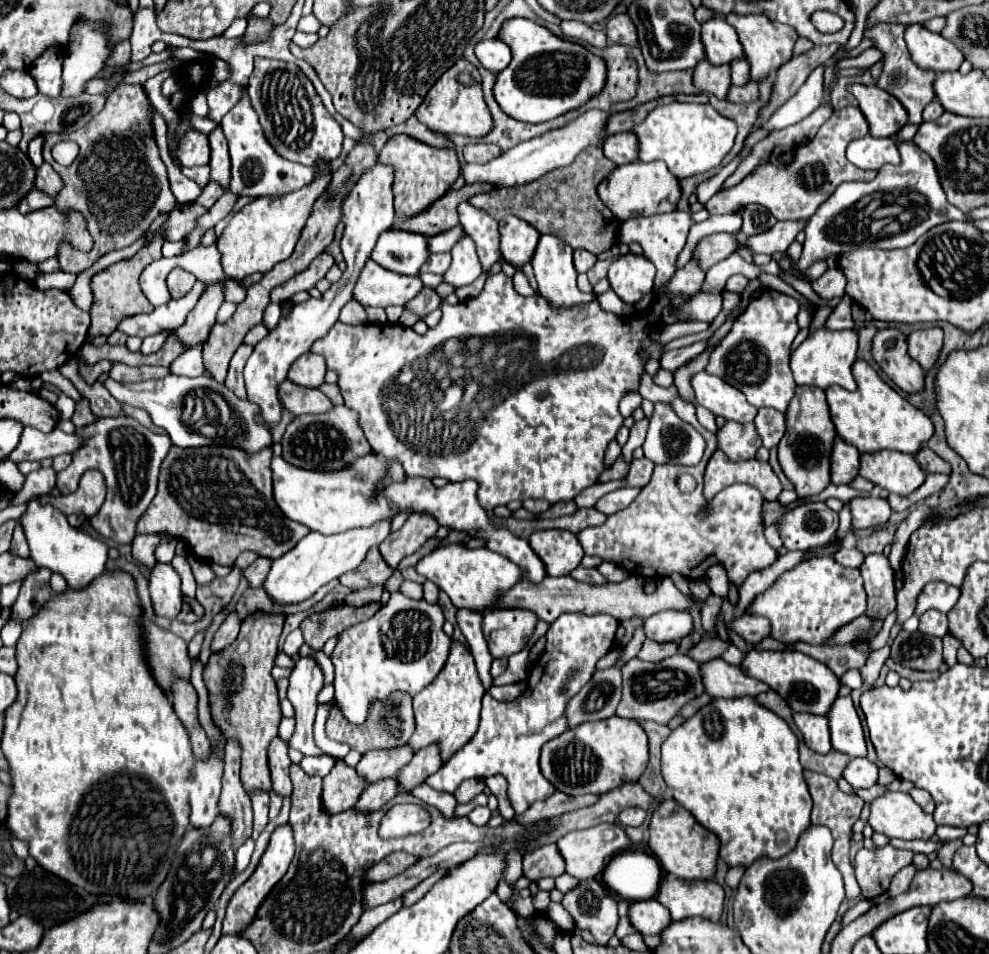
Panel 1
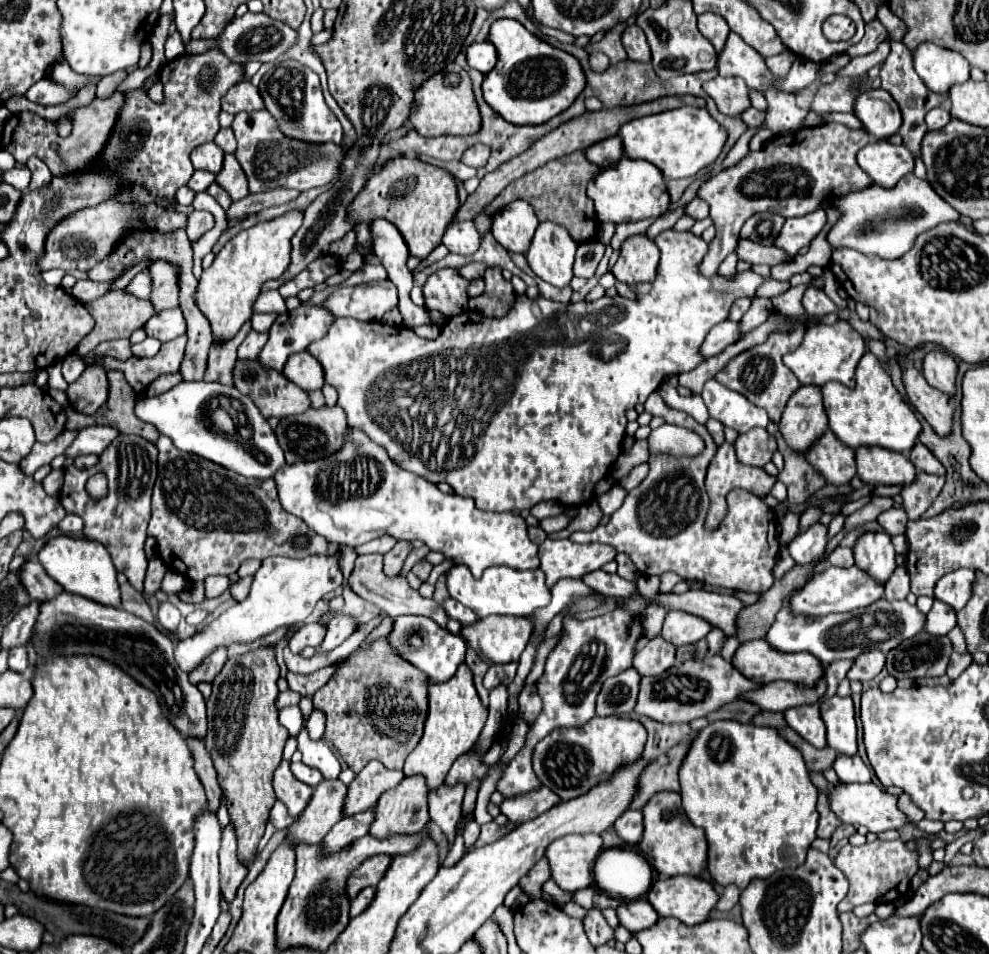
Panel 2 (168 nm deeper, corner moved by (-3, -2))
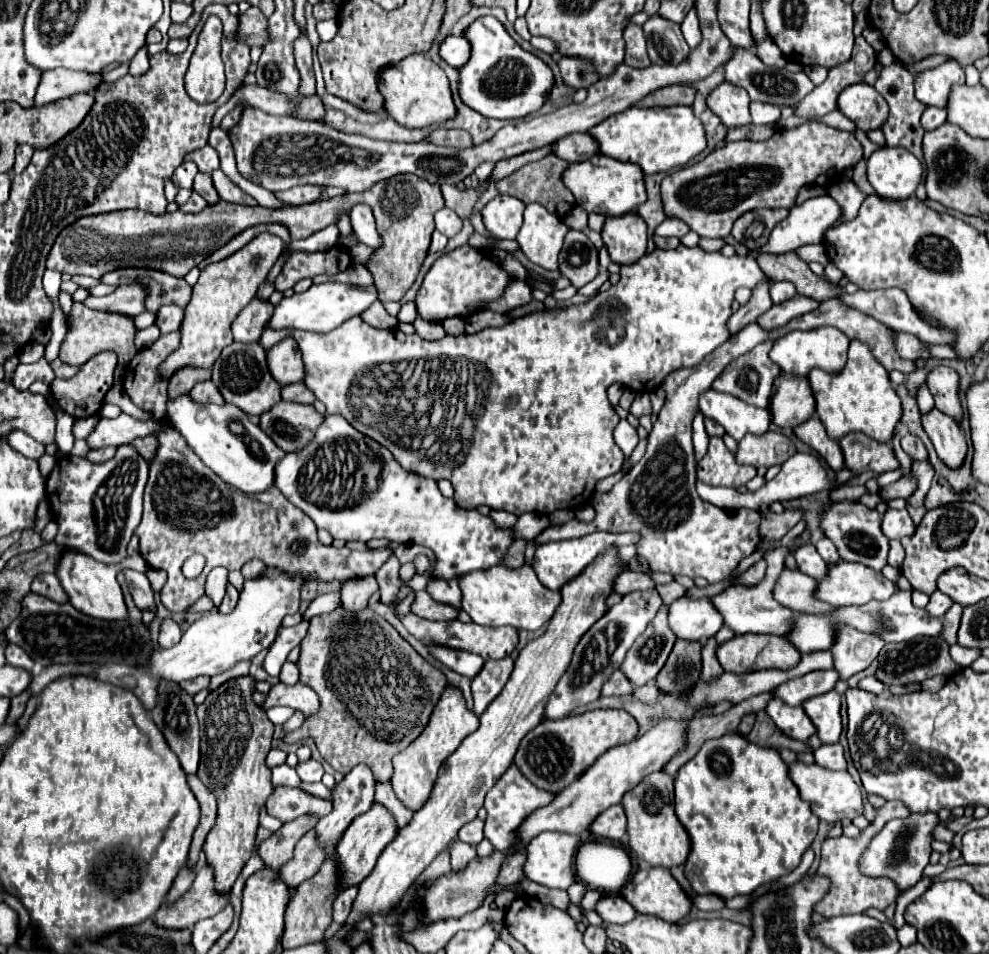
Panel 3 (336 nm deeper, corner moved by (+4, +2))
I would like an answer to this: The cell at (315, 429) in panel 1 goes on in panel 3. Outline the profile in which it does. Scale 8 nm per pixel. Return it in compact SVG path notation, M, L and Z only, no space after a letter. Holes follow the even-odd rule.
M279 402L261 416L259 426L283 452L295 452L311 444L323 418L311 404Z

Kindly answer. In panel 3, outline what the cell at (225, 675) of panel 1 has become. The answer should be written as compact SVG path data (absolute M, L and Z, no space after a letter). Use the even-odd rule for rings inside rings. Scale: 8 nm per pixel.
M253 676L231 678L225 684L221 684L217 690L213 690L201 706L197 706L197 718L199 718L201 734L203 734L201 762L199 762L197 776L215 794L217 806L219 806L215 826L207 834L203 848L207 854L207 864L211 864L215 868L215 888L221 892L231 890L231 886L237 880L239 872L243 870L245 862L255 852L255 832L259 828L259 810L265 806L267 796L273 792L271 768L265 764L265 758L271 750L271 740L273 740L273 722L267 718L265 710L253 702L255 684L257 684L257 680Z

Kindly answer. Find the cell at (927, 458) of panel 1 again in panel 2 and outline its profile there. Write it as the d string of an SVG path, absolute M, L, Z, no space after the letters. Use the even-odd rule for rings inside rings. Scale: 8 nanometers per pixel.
M916 442L914 448L910 450L910 462L916 466L916 470L944 476L944 466L942 466L942 464L934 458L934 454L930 454L930 450L928 450L926 446L922 446L920 442Z

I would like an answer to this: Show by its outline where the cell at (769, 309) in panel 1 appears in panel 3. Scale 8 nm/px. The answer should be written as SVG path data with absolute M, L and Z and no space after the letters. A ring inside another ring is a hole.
M761 342L751 352L733 360L723 374L715 378L713 388L733 394L751 406L769 408L773 382L781 374L779 366L769 360L771 346L773 342Z

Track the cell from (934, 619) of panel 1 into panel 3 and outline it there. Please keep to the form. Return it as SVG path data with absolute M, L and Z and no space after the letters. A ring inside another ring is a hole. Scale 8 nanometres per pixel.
M935 590L933 594L931 594L931 600L929 600L929 604L927 604L927 612L931 614L931 616L935 616L935 618L943 618L943 614L951 608L951 598L947 598L945 594L941 594L939 590Z

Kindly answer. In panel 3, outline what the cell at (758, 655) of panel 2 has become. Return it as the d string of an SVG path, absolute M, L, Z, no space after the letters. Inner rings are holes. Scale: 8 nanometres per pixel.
M741 634L731 638L725 644L719 644L717 648L717 658L719 664L723 666L725 672L733 674L745 674L745 672L755 672L755 670L791 670L799 664L801 652L795 650L791 642L787 642L781 636L771 636L771 634Z

